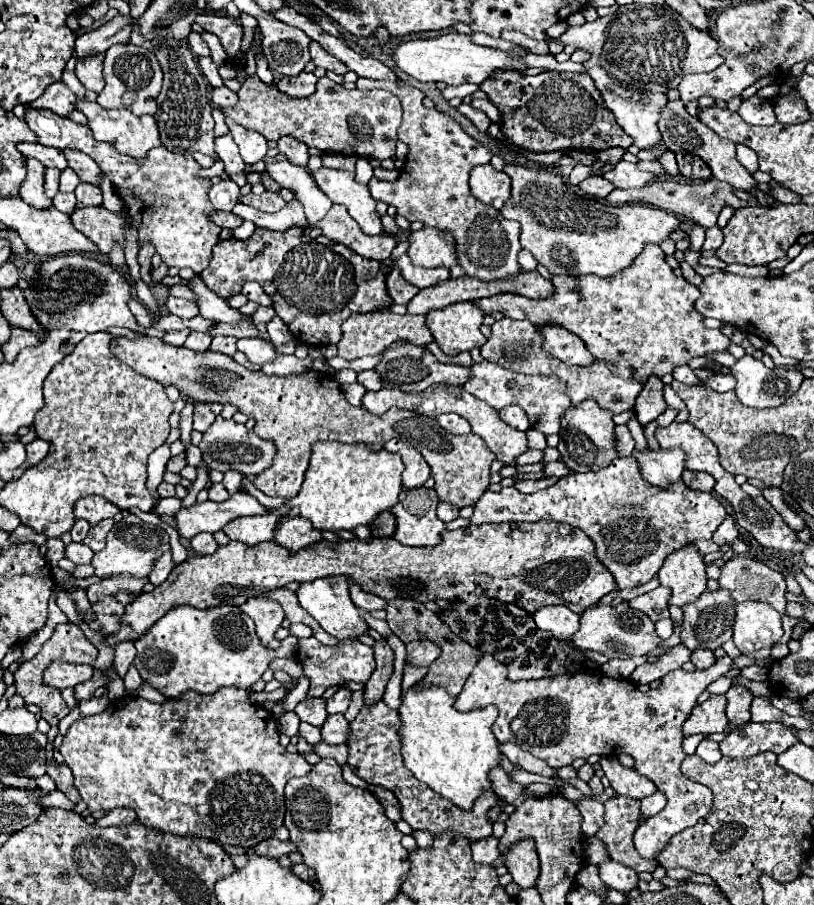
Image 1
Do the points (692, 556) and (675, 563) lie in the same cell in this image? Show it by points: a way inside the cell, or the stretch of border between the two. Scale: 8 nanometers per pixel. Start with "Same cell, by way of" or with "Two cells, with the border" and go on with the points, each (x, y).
Same cell, by way of (677, 559)

